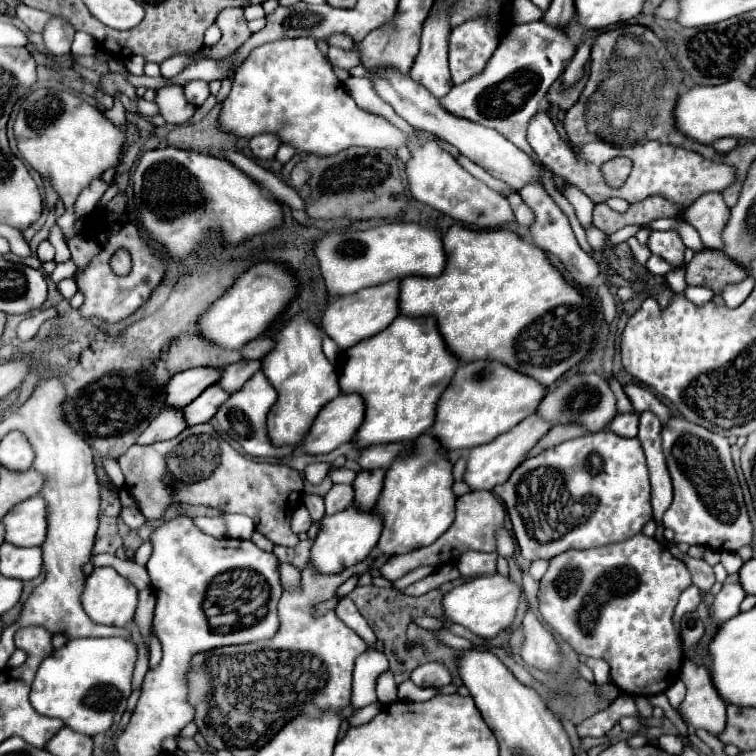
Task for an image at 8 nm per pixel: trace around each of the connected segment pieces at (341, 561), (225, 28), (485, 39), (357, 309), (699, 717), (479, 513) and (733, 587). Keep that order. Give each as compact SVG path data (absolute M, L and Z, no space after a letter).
M348 507L344 513L336 513L330 517L326 515L318 523L320 523L320 529L310 549L308 567L320 575L338 575L340 571L364 561L368 553L376 547L380 531L382 531L382 519L378 515L374 515L372 511L360 513L354 507Z
M240 7L222 9L218 13L218 17L216 17L216 25L222 31L222 39L216 45L208 47L208 55L206 57L214 57L214 59L226 57L226 55L234 53L252 35L252 31L248 29L248 23L246 23L244 13L242 13Z
M476 17L452 29L450 35L450 73L454 83L464 83L470 75L478 75L484 69L484 63L492 57L492 51L498 47L502 31L498 29L492 17Z
M394 279L392 283L382 283L380 287L368 287L368 291L360 291L360 295L348 295L348 299L336 299L328 305L328 309L322 315L322 331L340 347L340 349L348 349L352 345L356 345L358 341L364 341L380 331L384 331L384 327L388 327L396 317L398 317L398 283L400 279Z
M686 661L680 669L680 679L686 683L686 699L680 705L680 717L694 729L704 729L714 737L726 729L726 703L716 695L706 667L696 667Z
M472 491L466 493L462 497L456 499L456 517L454 523L450 525L450 529L436 539L432 545L422 547L418 551L412 551L408 555L398 555L398 557L390 557L382 567L380 573L382 577L386 577L388 581L396 581L400 577L404 577L406 573L424 567L424 565L432 565L432 567L440 567L440 565L456 565L462 553L468 551L496 551L496 531L504 527L506 521L506 511L504 505L496 499L496 495L492 491Z
M740 583L724 585L722 591L714 597L712 617L714 617L718 623L726 623L728 619L736 617L736 615L740 613L740 603L742 603L744 597L746 597L746 593L744 593L744 589L740 587Z

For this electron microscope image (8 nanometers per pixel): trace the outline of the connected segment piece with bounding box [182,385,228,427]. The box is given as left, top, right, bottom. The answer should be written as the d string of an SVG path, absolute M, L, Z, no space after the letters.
M216 385L208 387L190 405L186 405L182 409L186 425L192 427L192 425L206 423L208 419L212 419L214 413L216 413L216 407L220 407L220 403L224 403L226 397L228 397L228 393L226 391L220 391L220 387L216 387Z

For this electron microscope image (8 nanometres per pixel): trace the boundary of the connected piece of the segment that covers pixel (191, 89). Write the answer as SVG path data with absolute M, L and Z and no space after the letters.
M188 81L184 85L184 95L190 103L202 105L206 101L206 97L210 95L210 87L208 87L206 81Z

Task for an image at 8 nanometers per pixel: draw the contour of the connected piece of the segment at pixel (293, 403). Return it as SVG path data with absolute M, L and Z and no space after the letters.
M294 315L274 335L274 347L260 363L266 379L278 393L278 401L268 411L268 435L272 443L298 445L318 411L340 395L338 373L322 353L322 331L304 315Z

